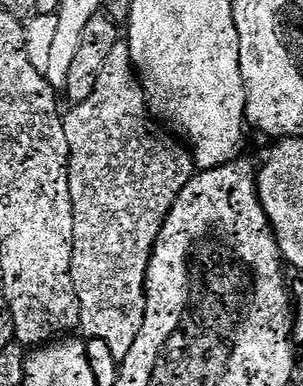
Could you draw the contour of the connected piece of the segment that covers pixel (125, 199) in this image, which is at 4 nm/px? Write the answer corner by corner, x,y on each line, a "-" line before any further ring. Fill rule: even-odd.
118,43
110,50
102,74
98,74
98,82
94,82
94,92
71,111
63,121
74,210
72,281
80,303
80,328
85,337
106,342
110,354
119,362
130,354
130,346
134,346
134,338
138,338
138,330
144,325
146,270
168,211
194,175
192,154
183,143
180,145
174,137
167,136
165,129
150,115
144,87
132,66
127,43

